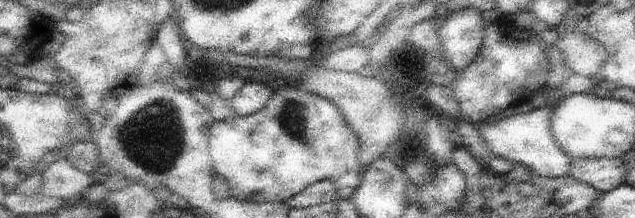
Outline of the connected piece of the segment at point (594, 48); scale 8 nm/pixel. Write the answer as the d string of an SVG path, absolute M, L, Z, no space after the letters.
M576 30L558 38L558 50L562 52L566 66L570 66L574 74L586 76L590 80L600 74L608 60L608 54L602 44L598 44L588 34Z

